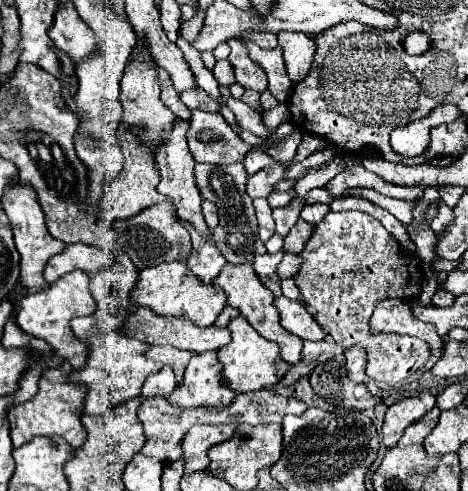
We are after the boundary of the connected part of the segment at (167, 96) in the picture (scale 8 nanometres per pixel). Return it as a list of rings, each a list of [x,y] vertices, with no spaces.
[[[160,67],[156,69],[158,71],[158,81],[160,81],[160,89],[162,89],[162,95],[160,95],[160,99],[162,99],[162,103],[176,115],[176,117],[180,117],[180,119],[190,119],[190,109],[180,101],[180,97],[178,97],[178,91],[174,89],[174,85],[172,85],[172,81],[170,81],[170,77],[168,77],[168,73],[164,73],[164,71],[160,71]]]

